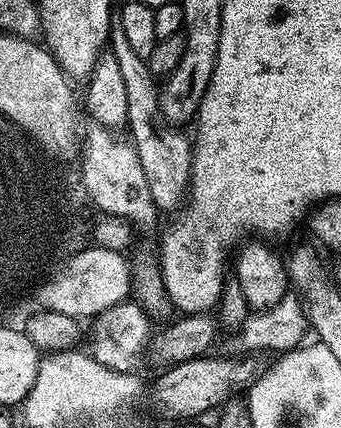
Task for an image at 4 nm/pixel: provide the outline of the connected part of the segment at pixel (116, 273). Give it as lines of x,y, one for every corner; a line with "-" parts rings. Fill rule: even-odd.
87,247
79,251
70,270
58,282
50,282
46,286
41,296
42,306
48,311
65,313
74,319
87,321
105,309
124,302
133,291
133,273
131,269
126,269
127,257
126,254
105,248

